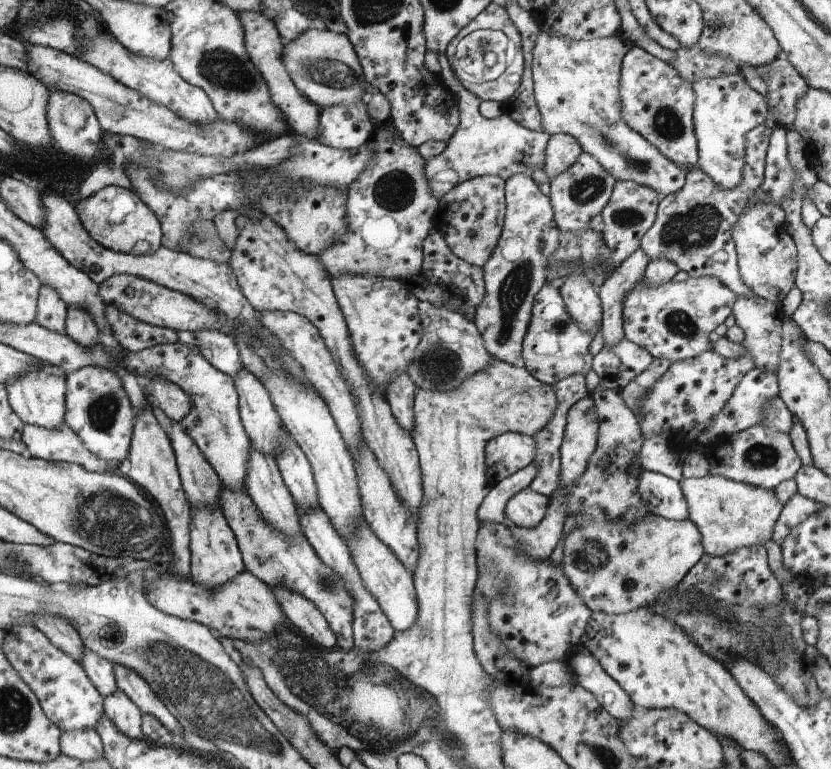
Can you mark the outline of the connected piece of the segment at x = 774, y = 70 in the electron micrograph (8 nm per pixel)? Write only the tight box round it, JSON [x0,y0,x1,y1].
[751,55,809,130]

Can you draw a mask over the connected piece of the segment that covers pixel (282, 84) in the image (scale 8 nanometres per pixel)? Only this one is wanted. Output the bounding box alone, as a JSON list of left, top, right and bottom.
[238,11,321,138]

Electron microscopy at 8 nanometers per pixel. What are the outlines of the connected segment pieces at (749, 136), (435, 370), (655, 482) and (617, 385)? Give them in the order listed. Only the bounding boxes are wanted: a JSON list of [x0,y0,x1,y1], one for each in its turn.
[[641,126,773,296],[408,301,492,391],[639,470,689,521],[593,337,653,393]]

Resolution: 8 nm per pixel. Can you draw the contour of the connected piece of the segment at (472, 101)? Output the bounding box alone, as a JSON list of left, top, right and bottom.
[425,55,551,200]

